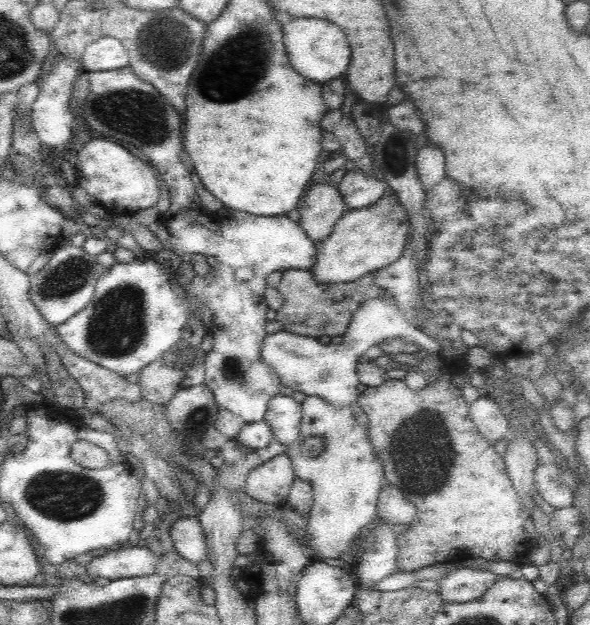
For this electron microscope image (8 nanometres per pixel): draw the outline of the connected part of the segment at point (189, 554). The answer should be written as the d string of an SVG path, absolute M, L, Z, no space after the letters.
M183 517L173 523L170 530L174 548L187 561L195 565L207 559L205 534L198 517Z

